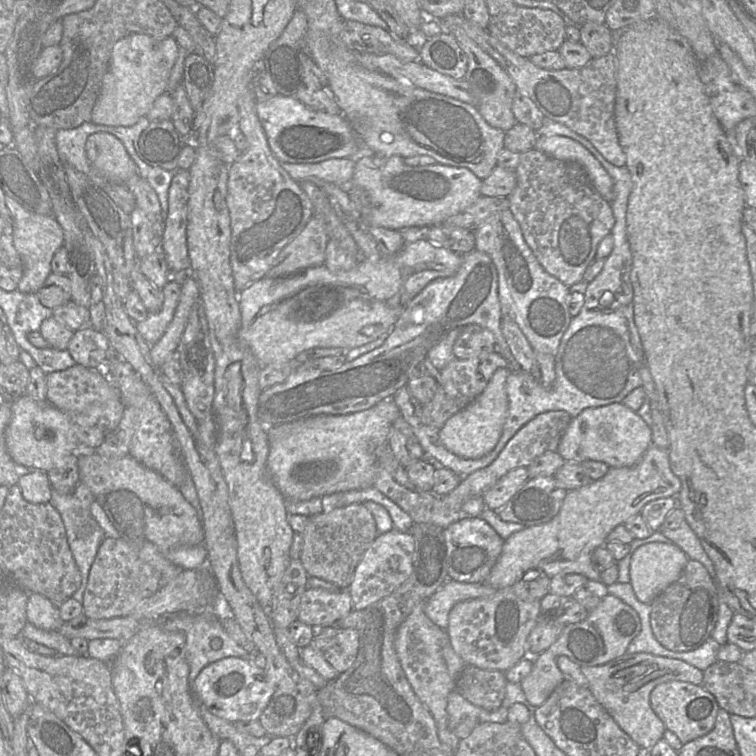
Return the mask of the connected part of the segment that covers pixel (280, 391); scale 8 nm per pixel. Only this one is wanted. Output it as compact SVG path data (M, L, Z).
M473 249L461 255L461 265L454 275L433 280L406 305L381 346L350 362L345 361L333 370L295 369L283 382L261 390L257 404L259 421L267 429L317 415L344 415L367 410L405 386L411 371L429 350L457 327L478 324L489 329L496 341L494 351L502 356L503 350L509 348L501 331L502 318L497 269L487 254Z

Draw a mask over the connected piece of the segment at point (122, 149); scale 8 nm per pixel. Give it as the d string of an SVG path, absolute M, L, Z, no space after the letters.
M93 134L86 141L91 165L107 180L124 184L139 170L123 142L112 134Z

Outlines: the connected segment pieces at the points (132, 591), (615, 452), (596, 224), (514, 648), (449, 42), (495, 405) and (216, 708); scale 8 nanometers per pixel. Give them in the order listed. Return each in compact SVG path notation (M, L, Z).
M104 536L88 573L82 599L82 613L94 619L129 615L145 598L162 585L161 574L143 561L136 549L121 538Z
M619 402L586 408L578 416L572 418L560 439L556 451L565 462L582 463L586 460L595 460L606 463L610 468L619 468L636 464L650 445L652 445L651 427L636 412Z
M535 148L520 154L515 172L517 183L508 196L509 210L520 226L526 244L550 275L570 289L578 288L587 267L595 258L600 241L611 234L615 217L610 203L595 190L578 163L557 160Z
M506 587L488 597L457 603L449 612L445 631L453 650L466 665L505 673L527 656L528 636L540 619L540 601L524 601Z
M441 33L433 36L418 50L419 62L425 66L456 80L464 79L467 57L453 35Z
M507 368L496 370L483 392L445 422L439 430L439 440L446 449L466 459L481 458L493 450L499 441L507 415L506 380L508 375Z
M227 657L206 665L191 684L196 701L212 714L230 722L257 720L272 694L265 668L259 668L246 657Z

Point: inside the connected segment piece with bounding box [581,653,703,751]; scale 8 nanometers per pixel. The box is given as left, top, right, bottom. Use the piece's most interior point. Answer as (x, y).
(622, 686)

